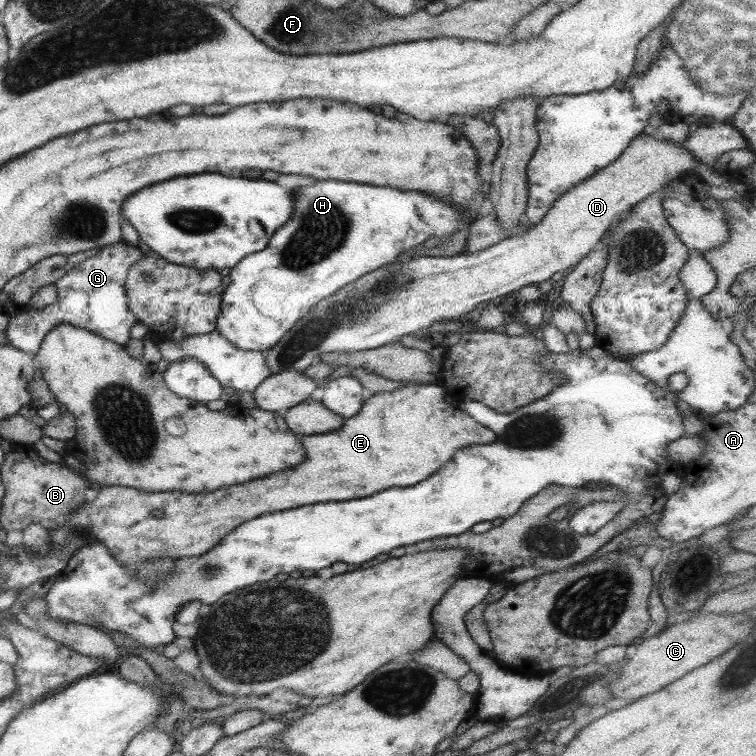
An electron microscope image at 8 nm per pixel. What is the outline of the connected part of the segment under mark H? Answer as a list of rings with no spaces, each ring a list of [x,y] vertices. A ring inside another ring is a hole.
[[[315,179],[309,186],[297,187],[291,206],[291,218],[273,232],[267,246],[244,256],[230,270],[230,283],[221,295],[221,312],[216,319],[215,331],[238,350],[265,353],[321,299],[355,281],[361,274],[393,262],[395,256],[423,244],[429,237],[443,240],[465,225],[463,214],[453,204],[439,198],[353,182]]]

